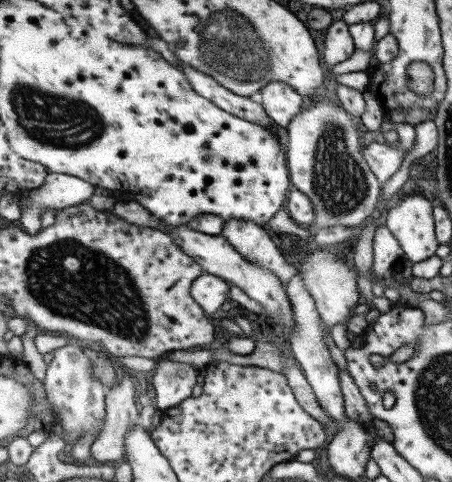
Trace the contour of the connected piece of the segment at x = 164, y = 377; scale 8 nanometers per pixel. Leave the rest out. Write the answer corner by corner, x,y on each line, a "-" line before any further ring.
162,360
153,377
156,406
162,412
191,397
203,370
189,363

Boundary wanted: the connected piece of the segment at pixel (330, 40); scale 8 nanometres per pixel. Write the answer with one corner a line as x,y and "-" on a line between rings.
334,21
325,28
323,36
323,62
335,66
347,60
354,52
354,44
348,26
342,21

